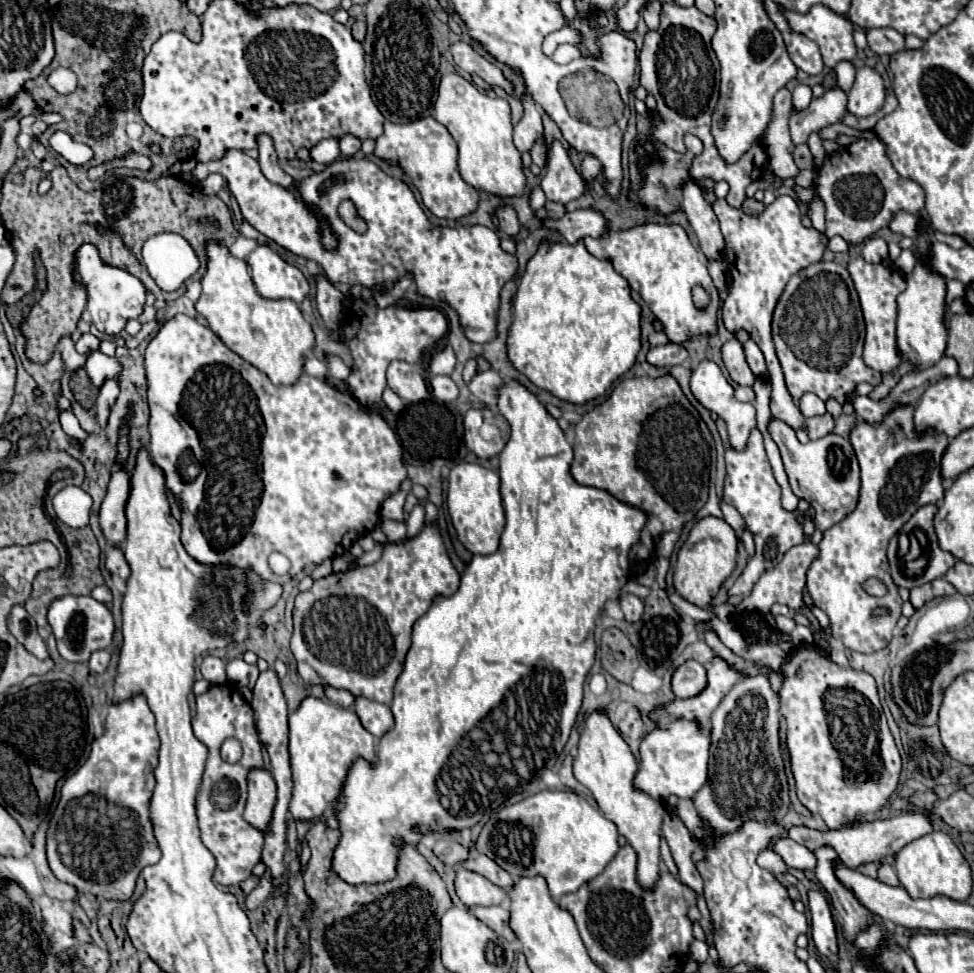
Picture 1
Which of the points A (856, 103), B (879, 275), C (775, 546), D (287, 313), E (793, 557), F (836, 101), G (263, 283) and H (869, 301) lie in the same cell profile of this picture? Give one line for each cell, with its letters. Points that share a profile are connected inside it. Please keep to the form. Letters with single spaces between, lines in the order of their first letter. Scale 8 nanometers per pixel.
A
B H
C
D
E
F
G

